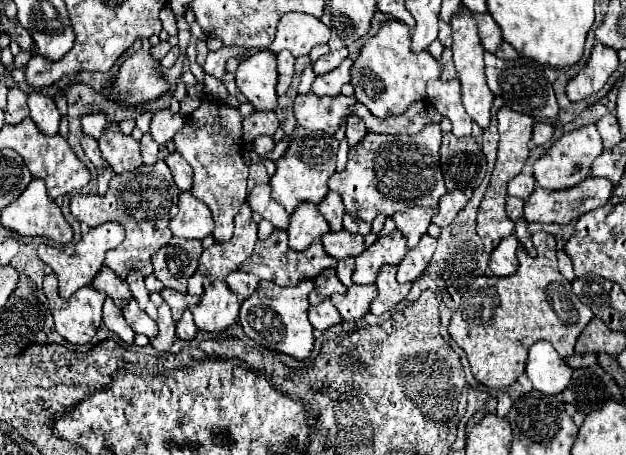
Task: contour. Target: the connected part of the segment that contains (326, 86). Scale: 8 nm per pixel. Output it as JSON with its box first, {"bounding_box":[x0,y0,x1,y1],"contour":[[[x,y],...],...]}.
{"bounding_box":[311,58,353,96],"contour":[[[353,58],[343,60],[343,64],[339,64],[335,70],[331,70],[331,72],[327,72],[323,76],[317,76],[317,80],[313,82],[311,90],[317,96],[325,96],[325,94],[337,96],[337,94],[341,94],[341,86],[351,80],[351,76],[349,76],[351,66],[353,66]]]}

